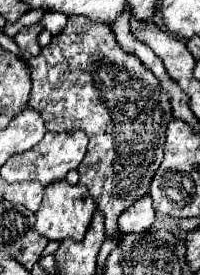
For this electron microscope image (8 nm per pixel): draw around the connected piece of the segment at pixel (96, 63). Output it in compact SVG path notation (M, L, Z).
M83 16L69 18L67 28L59 36L53 36L53 42L41 48L39 56L29 58L29 68L31 68L33 88L27 104L39 110L39 114L43 114L47 130L53 132L83 130L89 136L87 156L77 168L81 176L79 184L87 186L99 210L103 210L107 236L111 236L113 230L117 230L119 214L149 192L149 182L163 160L163 138L167 122L173 120L171 104L167 102L167 96L159 88L157 78L139 62L139 58L121 52L117 48L115 36L111 34L111 30L107 30L105 24L97 24Z

